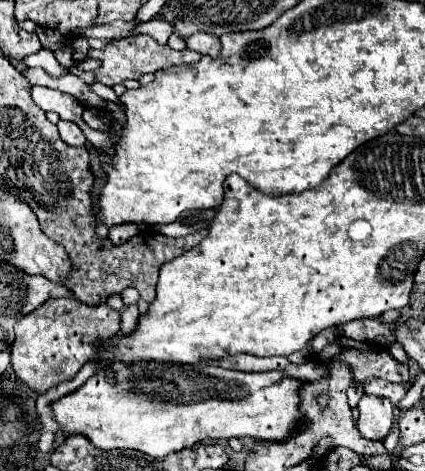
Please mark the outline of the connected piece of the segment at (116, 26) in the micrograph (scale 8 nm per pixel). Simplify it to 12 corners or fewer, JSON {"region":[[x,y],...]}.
{"region":[[135,20],[92,26],[82,36],[117,40],[129,36]]}

